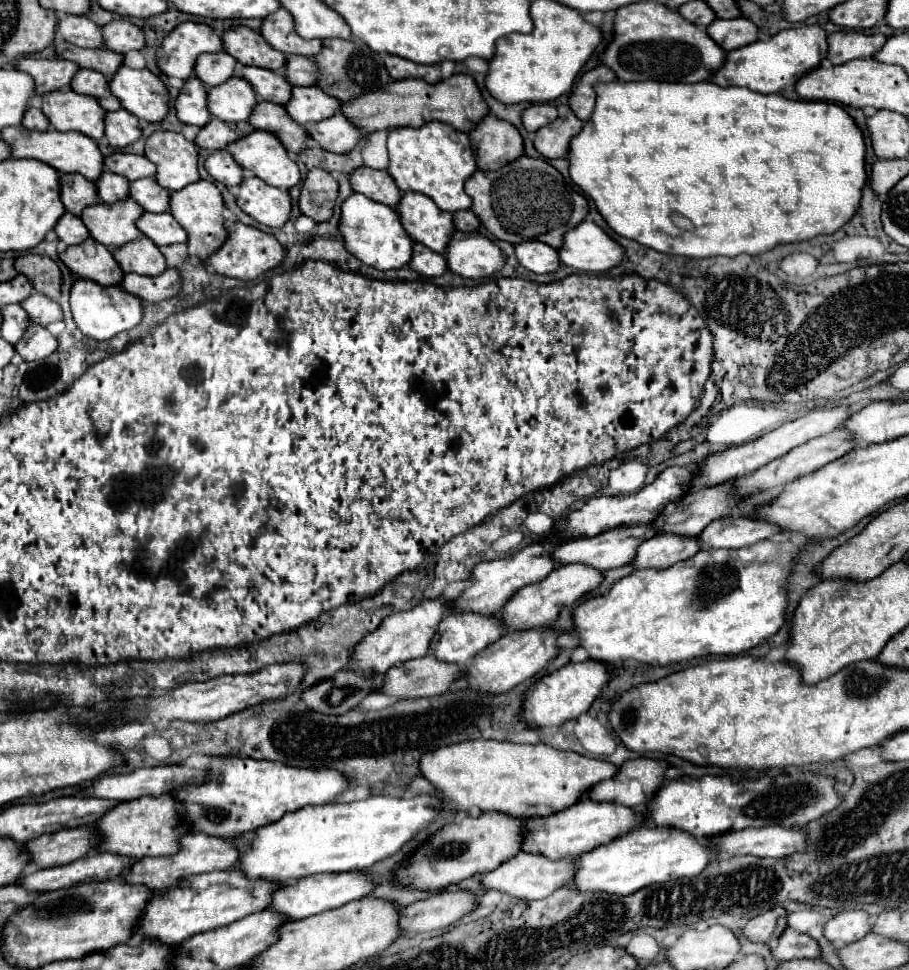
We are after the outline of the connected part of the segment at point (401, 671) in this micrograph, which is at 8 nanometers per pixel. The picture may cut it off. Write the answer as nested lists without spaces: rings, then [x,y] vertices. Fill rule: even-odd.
[[[433,655],[411,659],[387,671],[377,693],[397,699],[419,699],[445,693],[455,683],[457,665],[439,663]]]

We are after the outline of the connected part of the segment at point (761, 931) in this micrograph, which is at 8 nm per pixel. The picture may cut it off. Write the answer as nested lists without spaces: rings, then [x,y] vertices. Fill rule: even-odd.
[[[773,907],[767,913],[751,919],[745,925],[743,933],[751,941],[767,943],[773,937],[779,937],[785,931],[785,925],[787,925],[787,911],[783,907]]]

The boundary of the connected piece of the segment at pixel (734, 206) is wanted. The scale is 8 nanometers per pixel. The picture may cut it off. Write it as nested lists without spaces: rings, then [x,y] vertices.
[[[613,81],[613,83],[599,83],[595,85],[597,89],[597,105],[595,105],[595,111],[591,115],[591,119],[583,125],[581,133],[571,141],[571,157],[569,157],[569,173],[571,173],[571,179],[595,201],[599,213],[605,217],[605,221],[609,223],[609,227],[621,235],[621,237],[627,237],[627,239],[635,239],[637,243],[645,245],[645,247],[651,247],[655,251],[661,251],[661,253],[669,253],[669,255],[683,255],[683,257],[695,257],[695,259],[705,259],[705,257],[717,257],[717,255],[725,255],[725,257],[737,257],[741,253],[745,255],[761,255],[761,253],[767,253],[771,251],[773,247],[777,245],[783,245],[783,243],[797,243],[797,241],[807,241],[807,239],[813,239],[813,237],[819,237],[819,235],[831,235],[835,231],[839,231],[843,225],[847,225],[855,213],[859,211],[859,203],[861,203],[861,193],[863,193],[863,187],[865,187],[865,181],[867,181],[867,173],[865,173],[865,137],[863,137],[863,131],[857,127],[855,119],[841,107],[841,105],[835,105],[835,103],[827,103],[827,101],[793,101],[793,99],[787,99],[783,97],[781,93],[771,93],[771,95],[763,95],[763,93],[755,93],[747,87],[721,87],[713,81],[701,81],[701,83],[663,83],[663,81],[643,81],[643,83],[625,83],[625,81]]]

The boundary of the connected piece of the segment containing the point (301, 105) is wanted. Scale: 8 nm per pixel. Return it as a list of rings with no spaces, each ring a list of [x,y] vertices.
[[[313,85],[313,87],[295,87],[293,97],[285,107],[297,123],[305,125],[305,123],[323,121],[323,119],[335,115],[339,111],[341,103],[339,103],[339,99],[321,91],[321,87]]]

